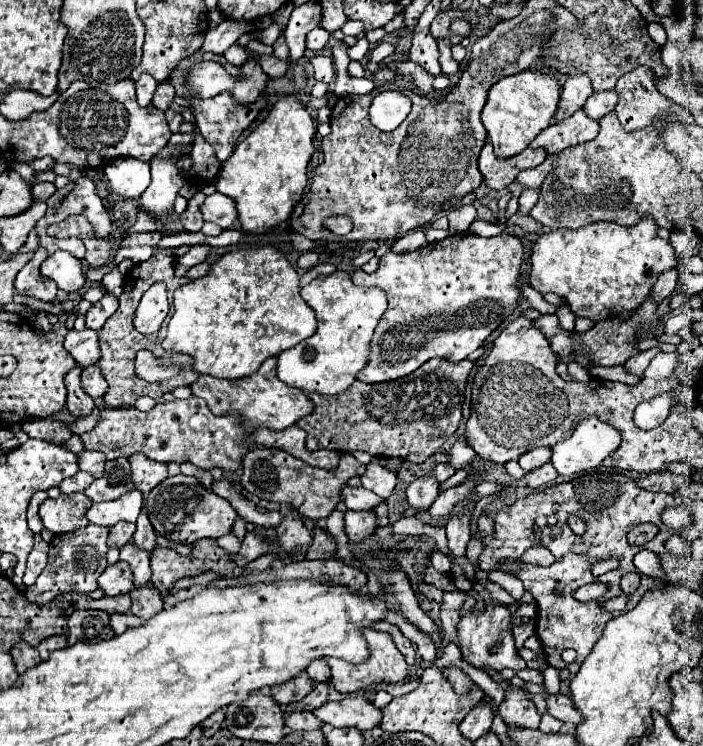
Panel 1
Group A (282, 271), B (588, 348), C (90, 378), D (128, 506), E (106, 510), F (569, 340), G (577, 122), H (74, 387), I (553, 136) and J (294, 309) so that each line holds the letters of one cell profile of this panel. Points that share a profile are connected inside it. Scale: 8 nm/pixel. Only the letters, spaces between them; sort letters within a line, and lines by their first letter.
A J
B F
C
D E
G I
H

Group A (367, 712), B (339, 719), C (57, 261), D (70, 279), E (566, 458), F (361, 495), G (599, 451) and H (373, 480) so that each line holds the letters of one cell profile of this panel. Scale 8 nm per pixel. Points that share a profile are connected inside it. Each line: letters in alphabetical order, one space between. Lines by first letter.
A B
C D
E G
F
H

